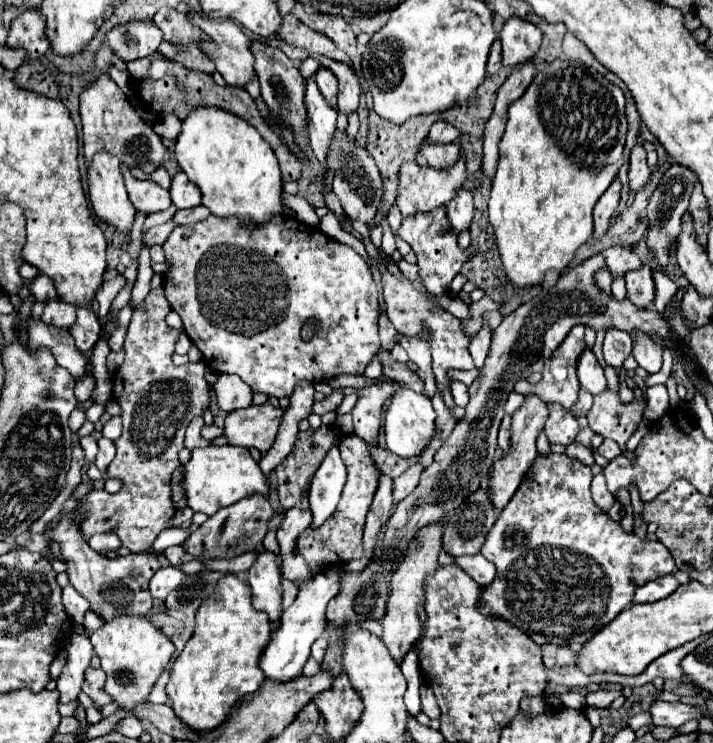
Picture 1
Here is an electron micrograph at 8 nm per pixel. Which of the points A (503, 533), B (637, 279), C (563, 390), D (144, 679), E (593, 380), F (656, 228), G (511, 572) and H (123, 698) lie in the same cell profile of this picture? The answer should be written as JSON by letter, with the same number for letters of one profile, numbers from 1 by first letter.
{"A":1,"B":2,"C":3,"D":4,"E":5,"F":6,"G":1,"H":4}

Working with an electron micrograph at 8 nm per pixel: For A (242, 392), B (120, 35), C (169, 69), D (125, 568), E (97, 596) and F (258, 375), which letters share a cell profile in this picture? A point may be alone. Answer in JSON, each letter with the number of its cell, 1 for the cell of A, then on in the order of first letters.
{"A":1,"B":2,"C":3,"D":4,"E":4,"F":5}

